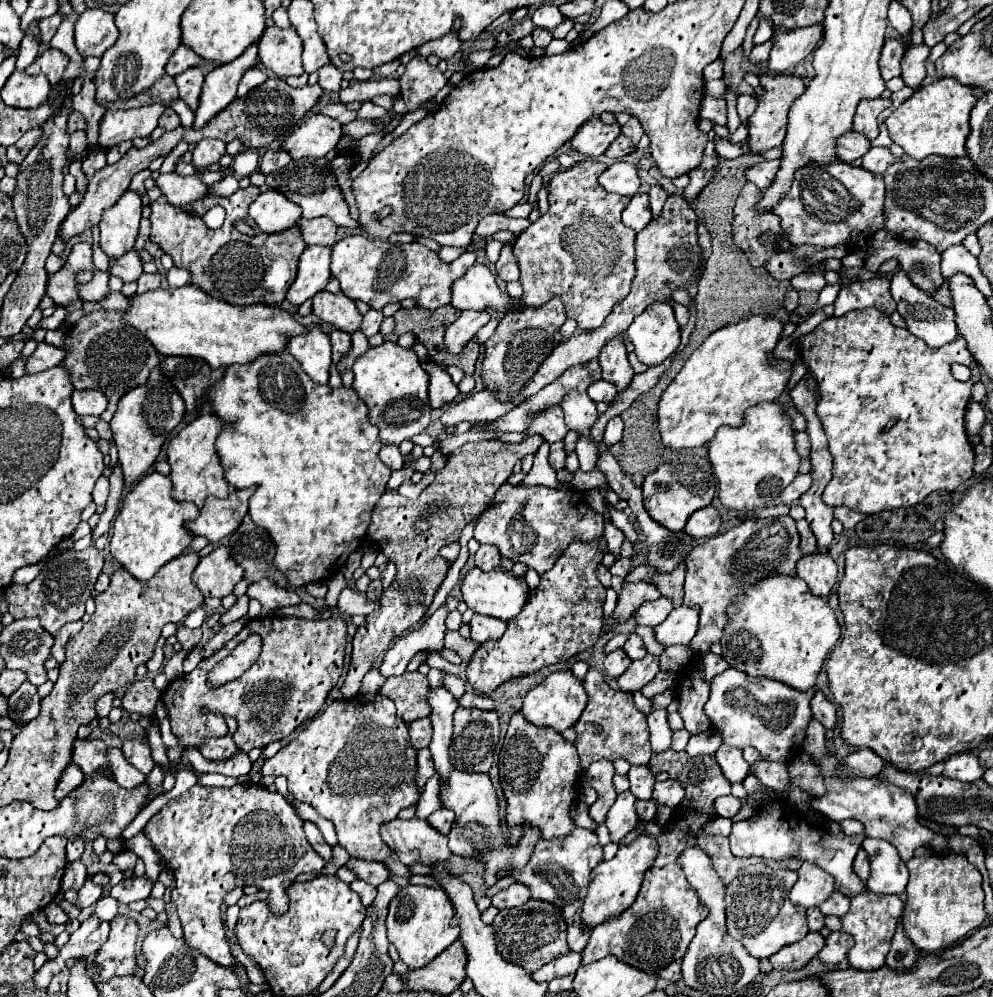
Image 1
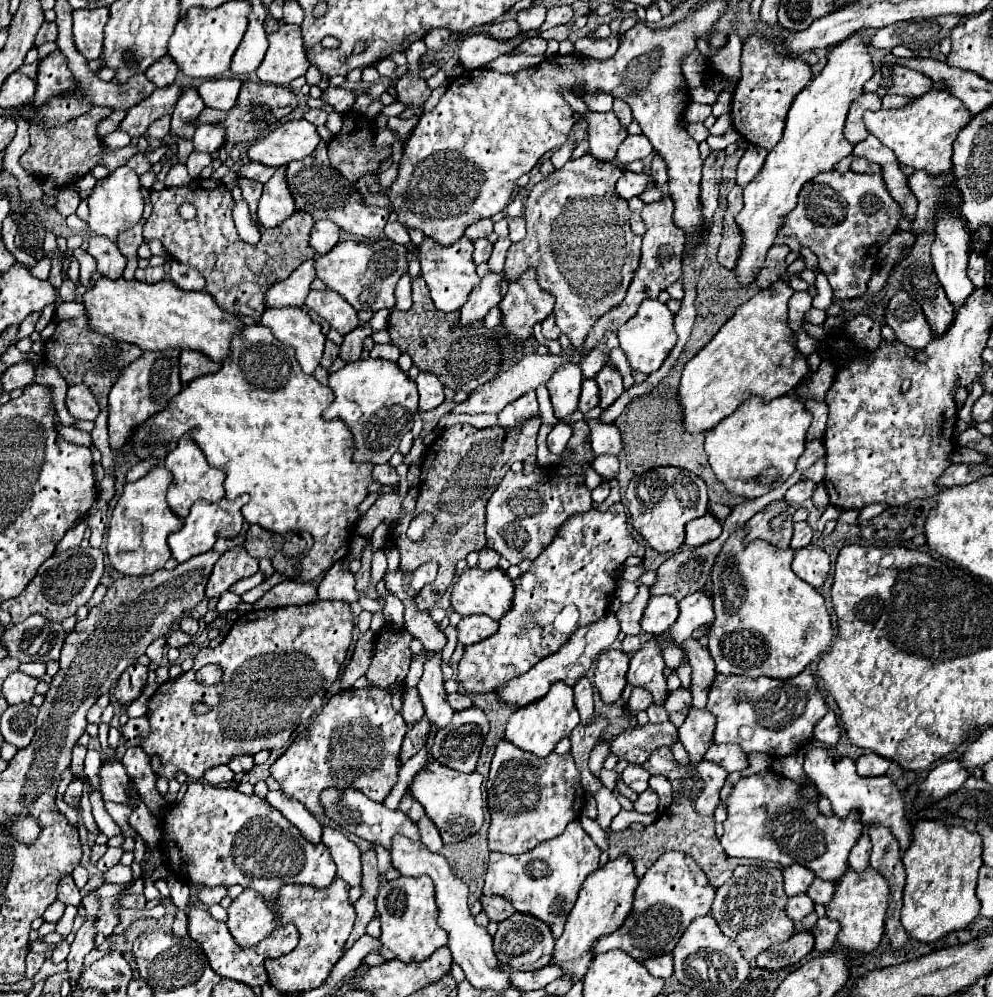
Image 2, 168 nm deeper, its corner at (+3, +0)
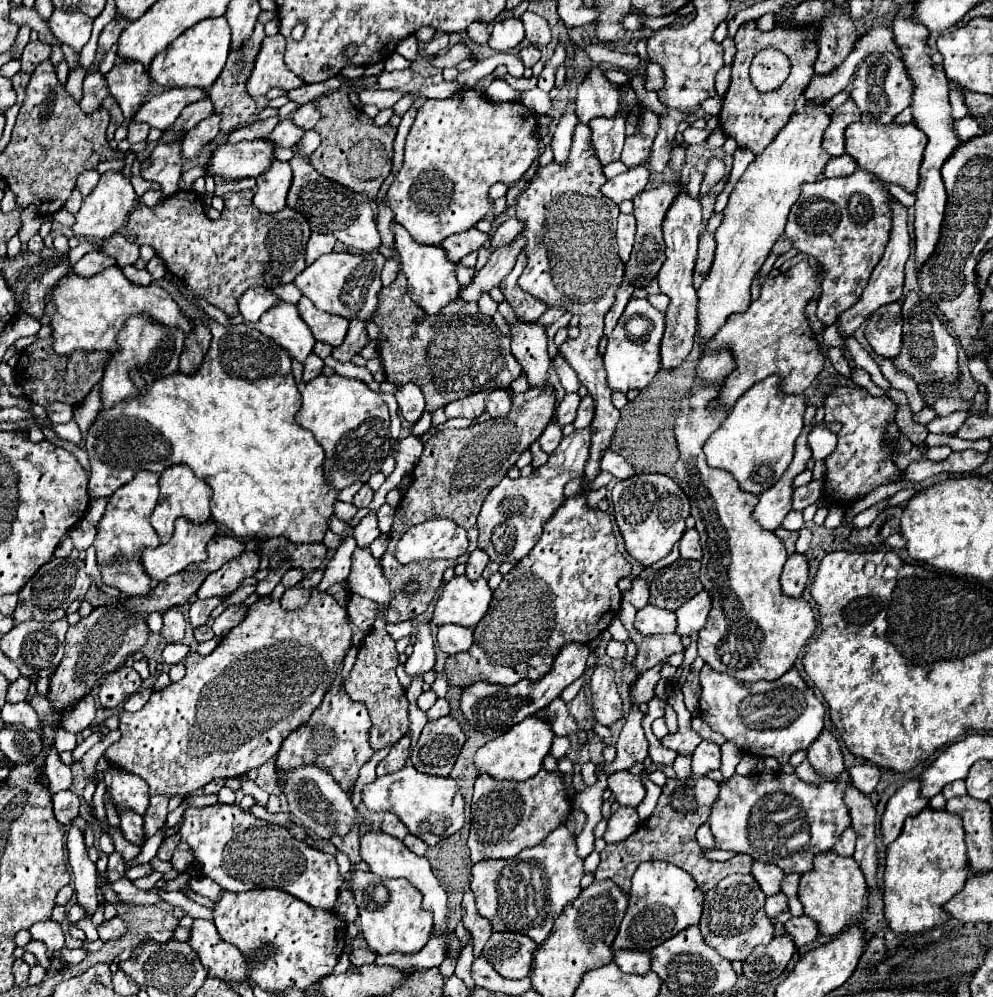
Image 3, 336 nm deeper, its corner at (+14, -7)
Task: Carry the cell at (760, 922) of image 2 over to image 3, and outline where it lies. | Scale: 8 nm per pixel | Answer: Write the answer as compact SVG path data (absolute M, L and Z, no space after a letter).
M730 875L704 897L700 931L706 945L714 947L728 961L744 961L756 945L766 945L774 937L774 925L764 913L766 895L758 889L752 875Z

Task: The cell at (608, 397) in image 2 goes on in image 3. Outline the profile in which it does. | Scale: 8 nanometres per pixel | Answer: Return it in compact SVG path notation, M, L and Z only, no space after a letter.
M586 395L582 401L580 401L580 407L578 407L578 415L574 419L574 427L576 429L584 429L584 427L590 427L594 419L594 399L590 395Z

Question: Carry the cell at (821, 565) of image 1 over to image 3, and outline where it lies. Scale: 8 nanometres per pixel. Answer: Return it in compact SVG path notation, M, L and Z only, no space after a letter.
M792 553L782 569L780 587L790 597L800 597L808 583L808 559L800 553Z

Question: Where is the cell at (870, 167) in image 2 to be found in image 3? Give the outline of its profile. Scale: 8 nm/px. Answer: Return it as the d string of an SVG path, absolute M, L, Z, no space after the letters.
M840 155L836 159L830 159L826 163L826 169L824 169L824 177L846 177L846 175L852 175L856 171L856 163L852 157L848 155Z

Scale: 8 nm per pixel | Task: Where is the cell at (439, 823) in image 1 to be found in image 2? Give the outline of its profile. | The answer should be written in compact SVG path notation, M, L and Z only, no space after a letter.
M421 818L421 822L417 822L419 826L419 832L421 832L421 842L431 850L431 852L439 852L443 842L441 842L441 836L439 836L439 830L437 826L433 826L433 822L429 822L429 818Z

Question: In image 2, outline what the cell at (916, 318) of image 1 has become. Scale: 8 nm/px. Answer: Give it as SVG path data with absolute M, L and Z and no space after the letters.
M903 290L887 304L887 326L895 330L897 340L911 348L925 348L935 338L921 306Z

